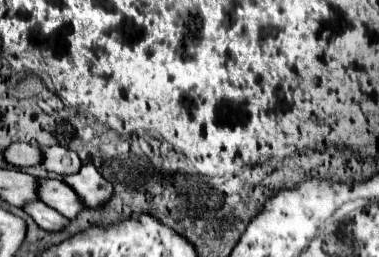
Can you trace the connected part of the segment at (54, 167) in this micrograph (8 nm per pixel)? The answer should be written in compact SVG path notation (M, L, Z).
M46 147L44 167L52 173L66 177L72 173L78 173L82 167L82 161L74 151L70 151L66 147Z

